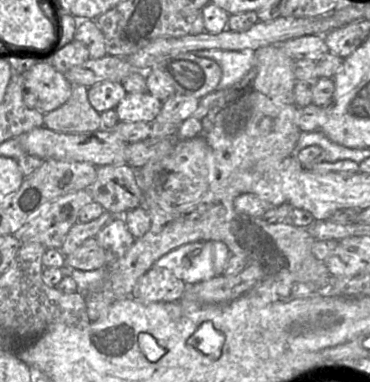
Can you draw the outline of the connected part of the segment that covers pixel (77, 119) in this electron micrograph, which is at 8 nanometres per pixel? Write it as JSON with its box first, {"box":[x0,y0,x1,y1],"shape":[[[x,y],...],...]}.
{"box":[44,86,101,134],"shape":[[[74,86],[72,95],[62,106],[44,115],[44,126],[68,134],[100,130],[101,114],[90,104],[88,89],[85,86]]]}

